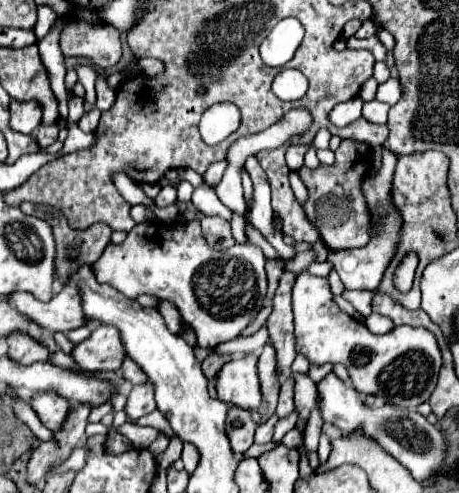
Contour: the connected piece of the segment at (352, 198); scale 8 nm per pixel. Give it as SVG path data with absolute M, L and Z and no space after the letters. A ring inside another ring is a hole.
M342 140L338 150L336 150L336 162L334 166L324 166L320 164L318 168L298 168L294 170L300 180L304 182L308 190L308 200L304 204L304 212L312 224L316 224L316 230L320 232L322 242L326 248L338 252L338 250L348 250L348 248L358 248L368 244L368 206L364 200L364 194L360 190L362 176L367 174L371 165L371 153L369 146L355 140ZM338 186L338 192L336 192Z

